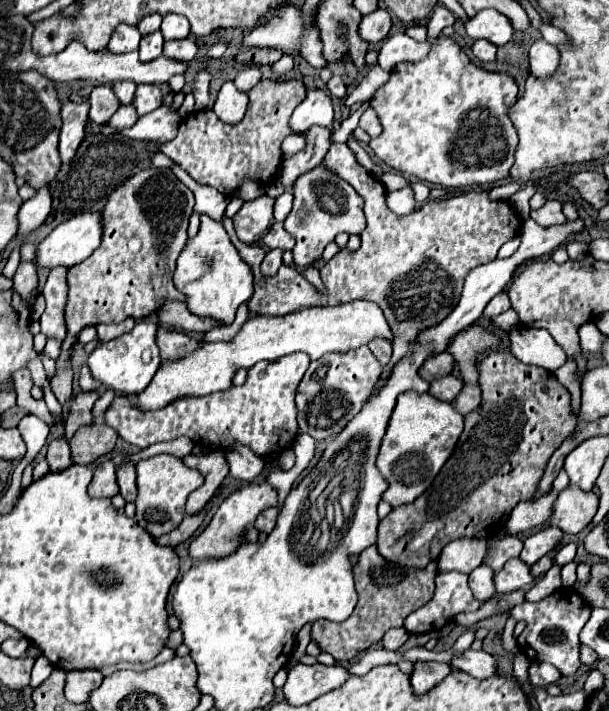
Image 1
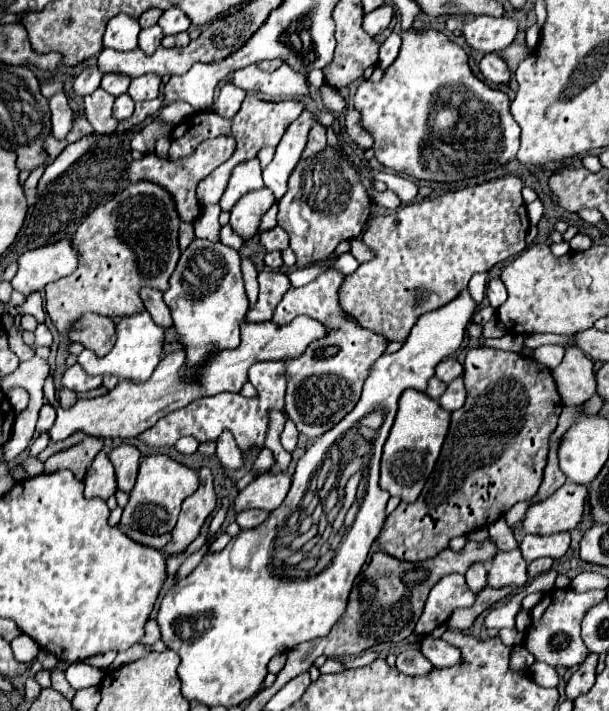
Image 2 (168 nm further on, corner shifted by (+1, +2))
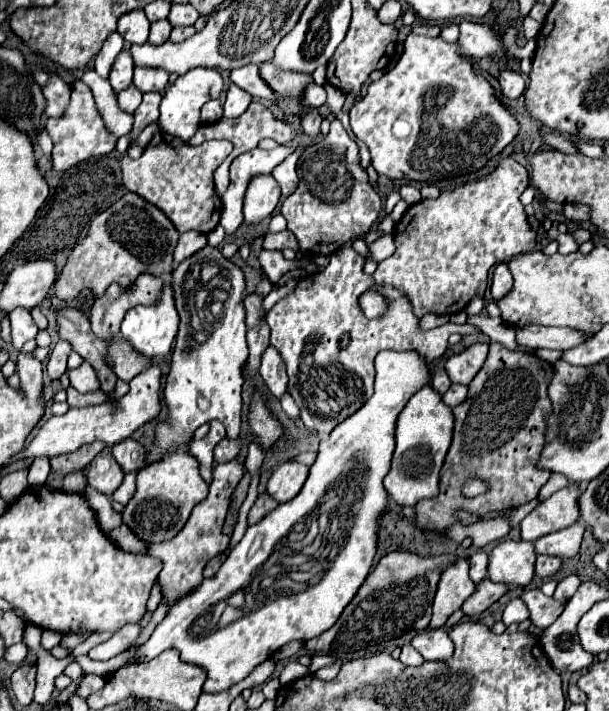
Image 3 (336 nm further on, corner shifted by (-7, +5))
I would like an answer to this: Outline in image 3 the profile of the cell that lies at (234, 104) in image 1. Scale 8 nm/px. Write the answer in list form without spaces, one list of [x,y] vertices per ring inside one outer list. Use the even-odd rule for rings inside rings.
[[[231,85],[227,89],[227,101],[223,105],[223,111],[225,111],[225,117],[239,117],[251,103],[251,95],[243,89],[239,89],[237,85]]]

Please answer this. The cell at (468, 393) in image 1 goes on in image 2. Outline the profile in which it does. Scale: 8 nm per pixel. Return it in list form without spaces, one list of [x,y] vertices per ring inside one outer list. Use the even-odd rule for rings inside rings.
[[[459,378],[459,380],[455,380],[455,382],[451,382],[451,384],[447,386],[445,394],[439,398],[439,404],[441,404],[445,410],[455,412],[457,408],[461,408],[461,406],[465,404],[465,396],[467,396],[467,392],[465,392],[463,380]]]

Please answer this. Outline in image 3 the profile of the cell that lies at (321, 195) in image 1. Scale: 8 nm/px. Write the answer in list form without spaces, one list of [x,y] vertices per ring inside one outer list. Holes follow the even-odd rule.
[[[331,121],[329,135],[305,149],[299,159],[299,187],[281,203],[287,229],[295,233],[299,249],[311,255],[331,255],[341,245],[365,235],[381,213],[381,197],[371,187],[367,171],[359,161],[359,147],[343,129],[341,121]]]

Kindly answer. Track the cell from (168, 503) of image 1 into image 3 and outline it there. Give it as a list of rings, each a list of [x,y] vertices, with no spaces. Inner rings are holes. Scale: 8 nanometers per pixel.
[[[169,453],[137,473],[137,491],[123,511],[123,521],[147,543],[173,539],[187,523],[191,509],[207,497],[209,485],[199,475],[199,463],[189,453]]]

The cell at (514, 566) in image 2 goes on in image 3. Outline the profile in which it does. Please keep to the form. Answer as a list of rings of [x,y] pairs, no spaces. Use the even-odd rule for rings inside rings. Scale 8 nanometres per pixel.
[[[501,541],[489,555],[489,579],[505,585],[529,585],[535,575],[535,549],[527,541]]]

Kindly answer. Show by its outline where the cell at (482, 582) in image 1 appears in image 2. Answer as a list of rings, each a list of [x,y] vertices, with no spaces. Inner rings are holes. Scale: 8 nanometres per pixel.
[[[475,562],[469,566],[469,570],[465,572],[467,578],[467,586],[471,588],[471,592],[479,592],[485,584],[487,584],[487,570],[483,562]]]

